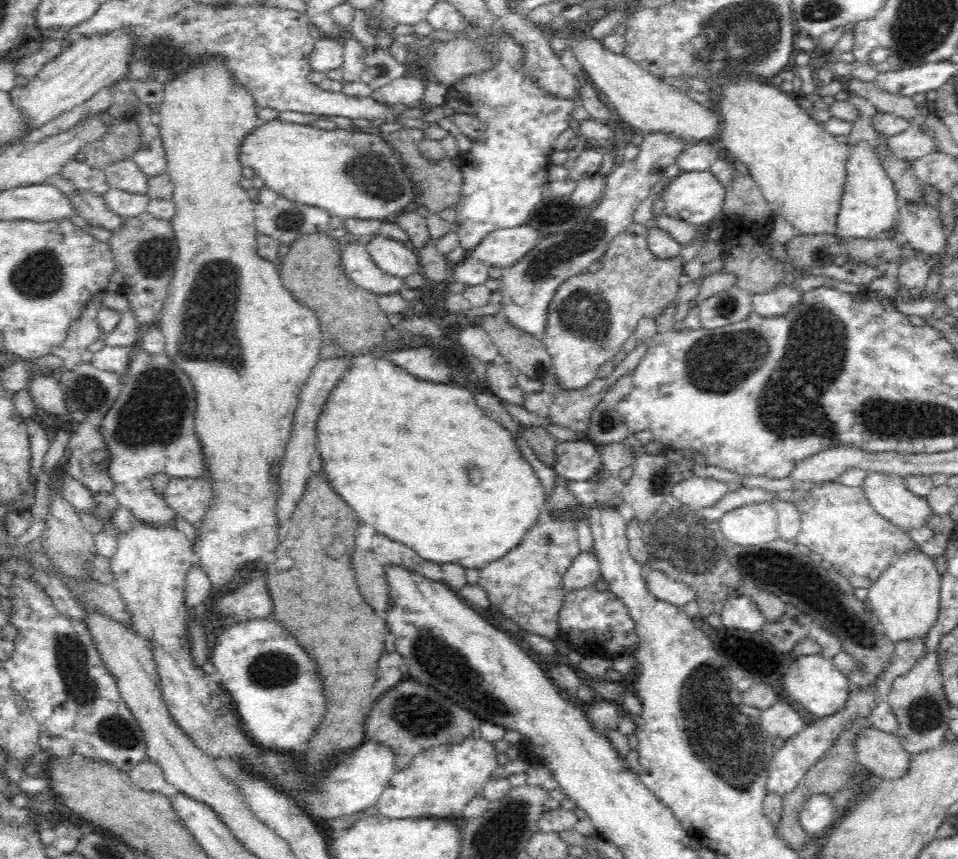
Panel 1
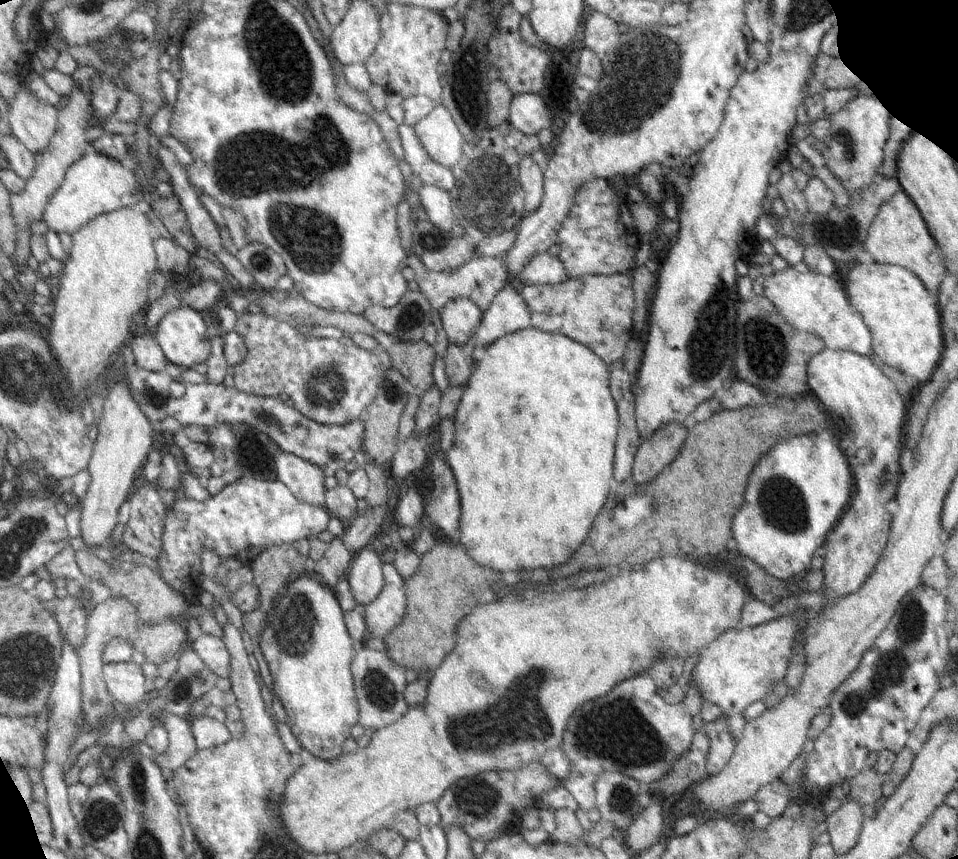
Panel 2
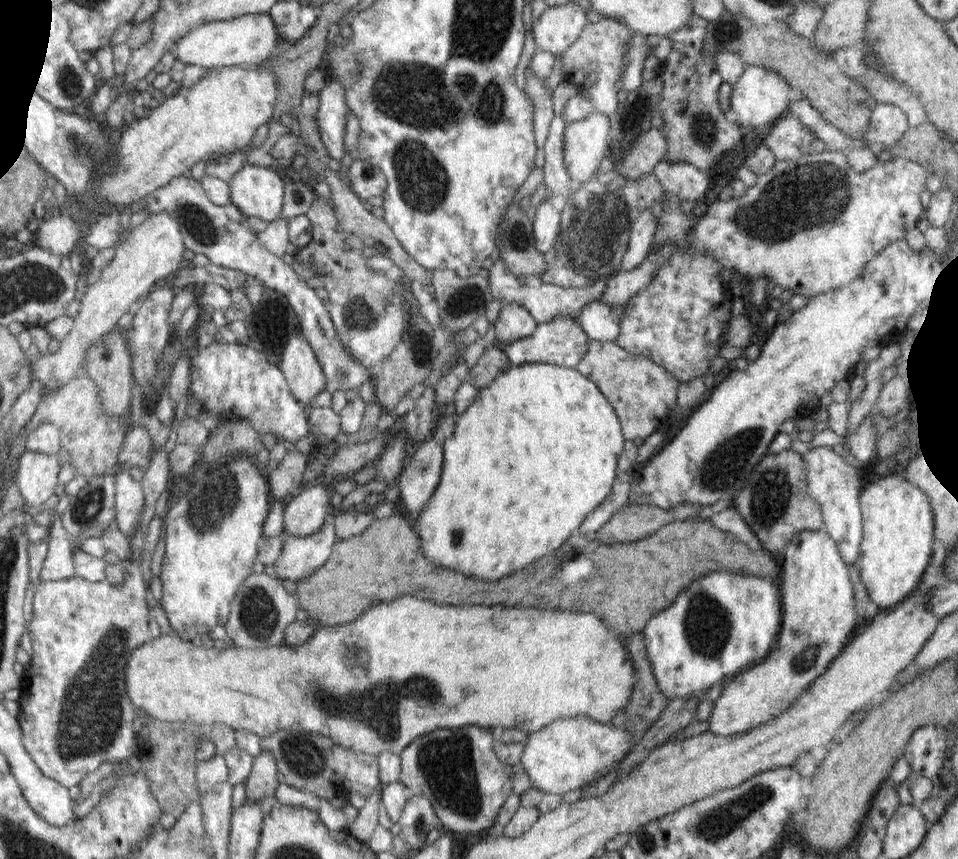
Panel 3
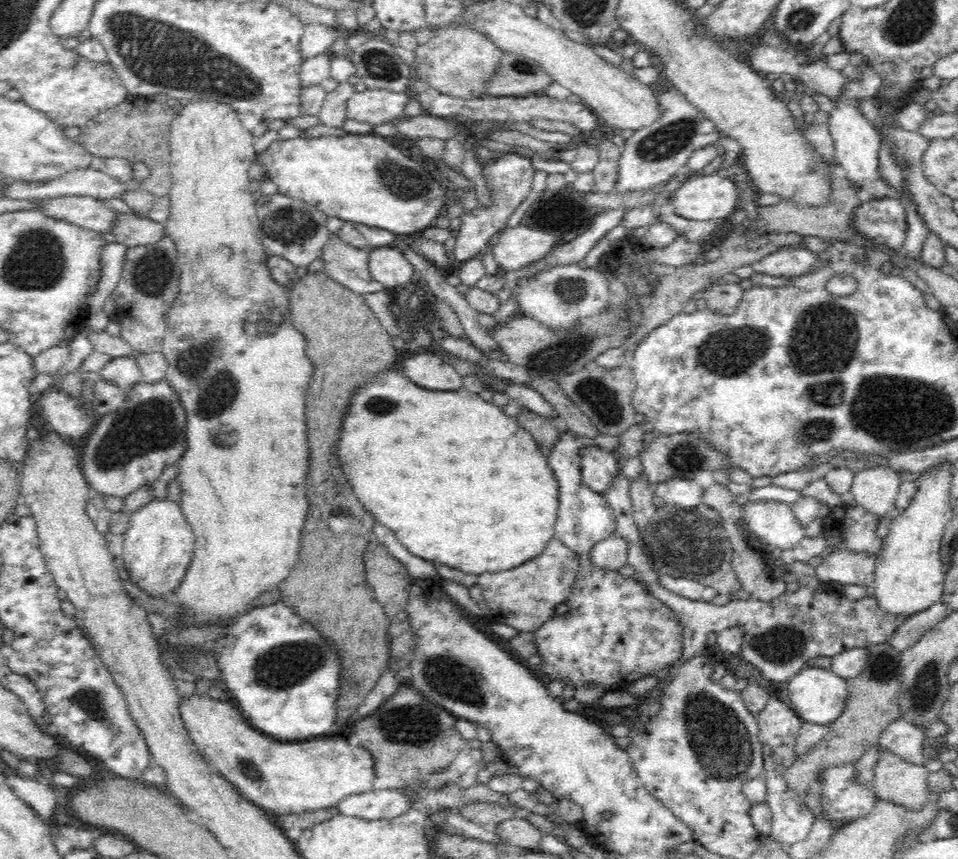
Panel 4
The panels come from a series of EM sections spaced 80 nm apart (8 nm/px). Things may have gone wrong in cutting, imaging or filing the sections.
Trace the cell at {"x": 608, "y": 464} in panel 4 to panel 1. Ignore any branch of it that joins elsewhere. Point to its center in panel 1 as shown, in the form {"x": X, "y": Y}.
{"x": 577, "y": 461}

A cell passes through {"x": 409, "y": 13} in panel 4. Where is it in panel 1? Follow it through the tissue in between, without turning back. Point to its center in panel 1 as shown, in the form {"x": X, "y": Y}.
{"x": 404, "y": 8}

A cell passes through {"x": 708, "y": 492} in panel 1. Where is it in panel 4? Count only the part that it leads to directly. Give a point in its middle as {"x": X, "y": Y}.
{"x": 688, "y": 494}

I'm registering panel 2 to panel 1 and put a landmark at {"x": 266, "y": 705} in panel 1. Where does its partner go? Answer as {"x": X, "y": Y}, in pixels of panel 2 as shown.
{"x": 819, "y": 500}

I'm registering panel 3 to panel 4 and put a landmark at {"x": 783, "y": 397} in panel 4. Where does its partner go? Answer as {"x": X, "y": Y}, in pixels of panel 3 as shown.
{"x": 464, "y": 131}

